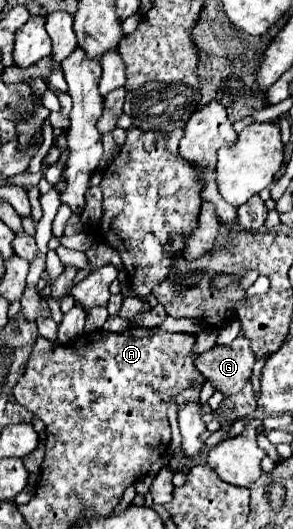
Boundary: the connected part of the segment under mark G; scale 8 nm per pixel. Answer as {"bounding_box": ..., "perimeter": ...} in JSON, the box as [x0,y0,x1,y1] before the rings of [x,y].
{"bounding_box":[195,334,257,396],"perimeter":[[[239,334],[229,346],[213,346],[211,350],[203,352],[197,358],[197,364],[195,366],[213,384],[215,390],[219,390],[223,396],[229,396],[229,394],[239,392],[247,384],[247,380],[253,374],[255,360],[257,360],[257,354],[251,348],[251,340],[245,334]]]}

